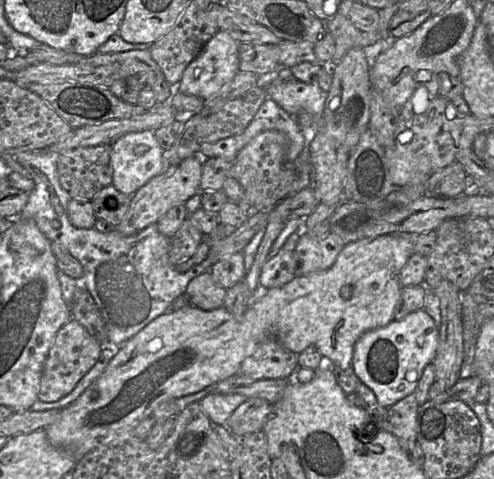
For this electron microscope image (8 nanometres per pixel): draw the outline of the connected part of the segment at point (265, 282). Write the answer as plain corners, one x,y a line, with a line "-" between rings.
282,247
279,252
266,260
259,278
259,284
265,288
278,288
299,275
295,250

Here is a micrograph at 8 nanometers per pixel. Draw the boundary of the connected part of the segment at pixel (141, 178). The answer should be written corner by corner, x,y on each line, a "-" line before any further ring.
153,130
129,132
111,144
112,185
120,192
131,196
150,179
162,173
163,148

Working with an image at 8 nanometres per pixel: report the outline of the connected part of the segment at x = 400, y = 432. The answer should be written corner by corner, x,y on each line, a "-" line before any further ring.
414,393
389,407
383,419
383,429
393,434
401,448
410,456
417,442
419,405

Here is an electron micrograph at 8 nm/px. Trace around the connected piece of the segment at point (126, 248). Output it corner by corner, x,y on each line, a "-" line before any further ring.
48,148
15,153
14,157
28,171
35,186
29,193
21,219
33,219
50,240
61,243
83,267
80,283
91,293
105,323
108,342
121,346
155,318
172,307
174,300
186,293
189,282
210,270
211,258
179,272
169,256
169,241
153,223
132,234
123,235
113,229
102,233
95,227
77,228
69,220
67,206
71,199
61,186
57,171
59,154

